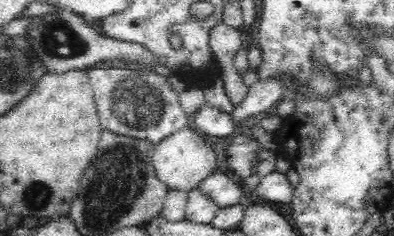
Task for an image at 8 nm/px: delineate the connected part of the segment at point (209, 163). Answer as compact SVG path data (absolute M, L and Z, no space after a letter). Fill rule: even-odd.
M187 126L155 144L152 153L152 164L157 178L171 190L188 191L198 189L199 183L215 171L217 156L211 148L211 142L203 139Z

